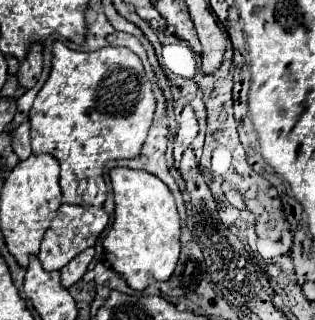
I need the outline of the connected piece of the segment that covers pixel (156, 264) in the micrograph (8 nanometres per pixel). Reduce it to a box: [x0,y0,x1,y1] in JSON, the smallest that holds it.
[104,167,180,289]

